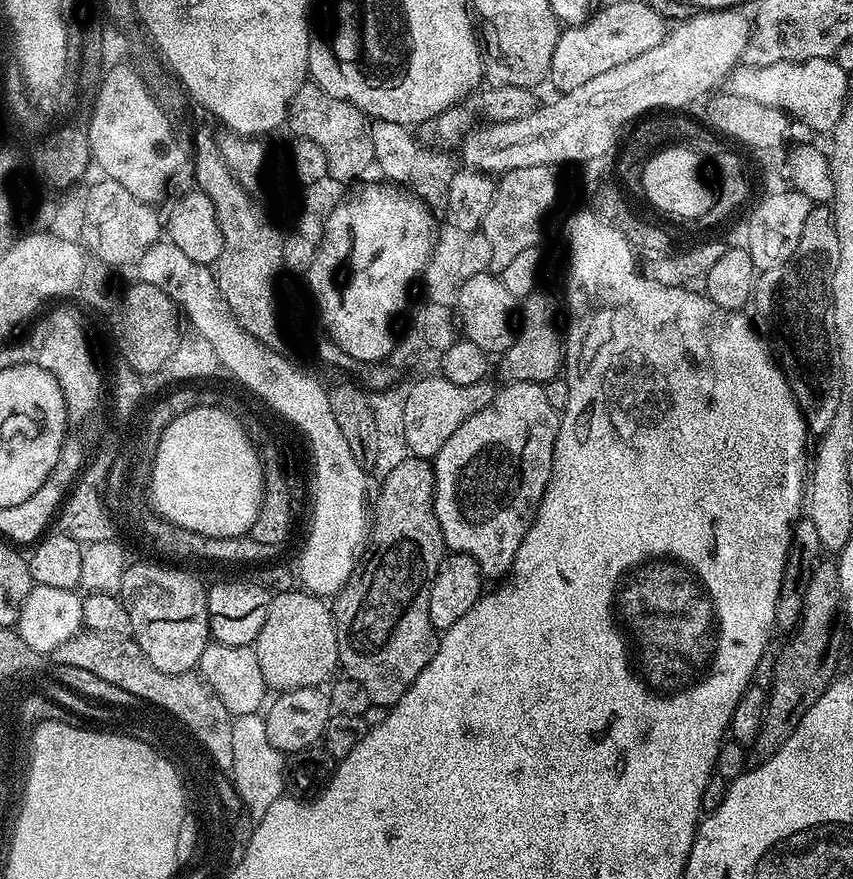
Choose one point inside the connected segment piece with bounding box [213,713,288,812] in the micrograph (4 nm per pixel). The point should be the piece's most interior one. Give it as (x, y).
(257, 771)

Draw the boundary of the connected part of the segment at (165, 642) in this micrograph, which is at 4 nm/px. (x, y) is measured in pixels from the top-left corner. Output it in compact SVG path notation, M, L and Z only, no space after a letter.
M129 563L126 574L122 578L122 586L118 593L126 606L132 623L132 634L136 645L144 651L146 658L158 670L166 674L182 674L192 672L202 658L202 650L210 642L208 631L208 593L206 584L196 576L183 572L180 568L167 568L164 564Z

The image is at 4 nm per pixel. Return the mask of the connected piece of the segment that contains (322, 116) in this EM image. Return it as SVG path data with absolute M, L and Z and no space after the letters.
M306 82L292 99L288 108L287 127L296 131L297 137L306 136L318 142L328 155L328 174L336 180L356 180L369 167L373 167L376 155L369 121L350 102L326 94L318 85Z

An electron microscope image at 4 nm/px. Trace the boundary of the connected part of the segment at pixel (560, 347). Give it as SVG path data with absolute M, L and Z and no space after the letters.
M537 290L523 300L518 312L518 331L515 333L514 342L508 351L499 357L500 372L508 376L504 378L509 381L528 380L531 384L544 385L561 371L566 344L562 339L561 329L559 332L552 321L556 316L555 310L552 309L552 300L543 296L542 292Z

